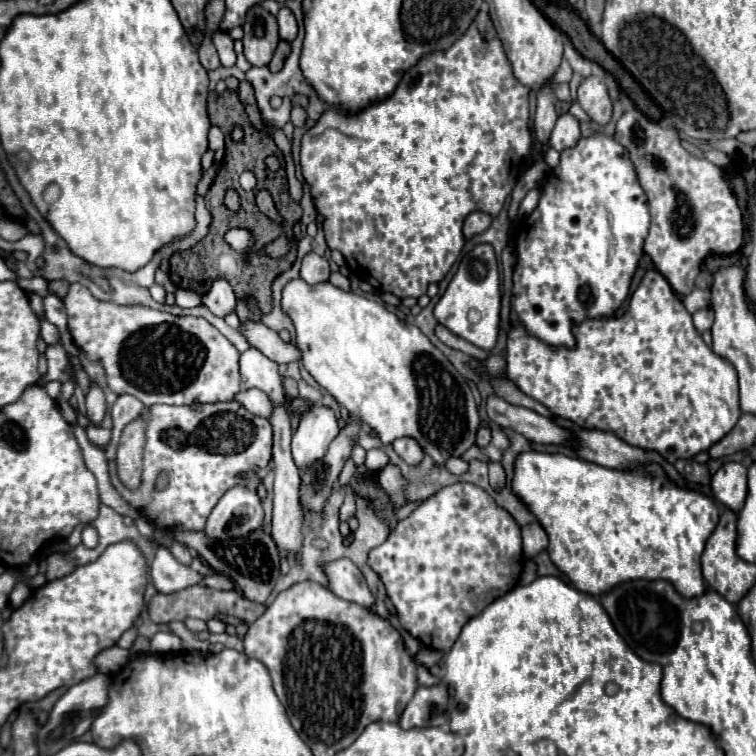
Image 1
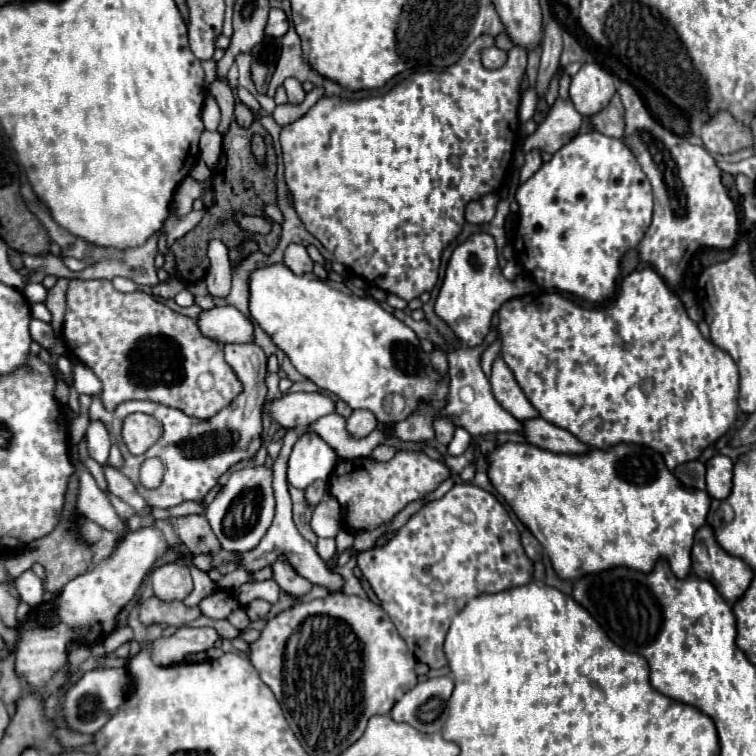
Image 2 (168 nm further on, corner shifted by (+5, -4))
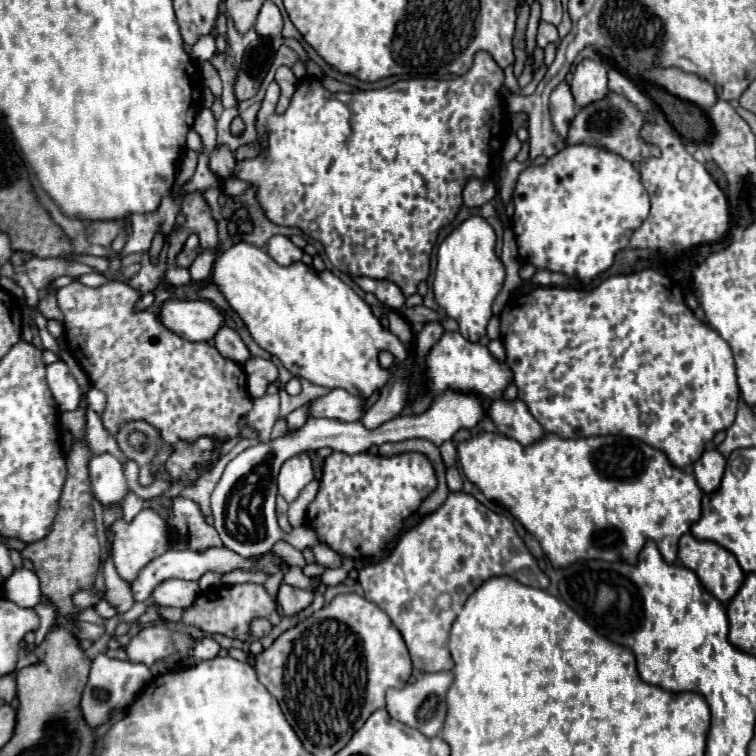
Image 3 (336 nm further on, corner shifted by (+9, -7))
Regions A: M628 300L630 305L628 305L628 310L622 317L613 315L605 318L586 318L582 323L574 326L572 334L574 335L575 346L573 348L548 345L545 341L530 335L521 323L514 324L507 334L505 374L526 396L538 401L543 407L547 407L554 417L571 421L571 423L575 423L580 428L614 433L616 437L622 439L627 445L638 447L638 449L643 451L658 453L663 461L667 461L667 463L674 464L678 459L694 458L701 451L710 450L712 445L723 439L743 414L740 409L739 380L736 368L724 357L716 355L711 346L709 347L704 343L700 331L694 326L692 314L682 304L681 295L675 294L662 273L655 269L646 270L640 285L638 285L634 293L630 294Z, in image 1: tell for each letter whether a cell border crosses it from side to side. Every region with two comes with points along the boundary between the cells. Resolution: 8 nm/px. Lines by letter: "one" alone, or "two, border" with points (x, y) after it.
A: one

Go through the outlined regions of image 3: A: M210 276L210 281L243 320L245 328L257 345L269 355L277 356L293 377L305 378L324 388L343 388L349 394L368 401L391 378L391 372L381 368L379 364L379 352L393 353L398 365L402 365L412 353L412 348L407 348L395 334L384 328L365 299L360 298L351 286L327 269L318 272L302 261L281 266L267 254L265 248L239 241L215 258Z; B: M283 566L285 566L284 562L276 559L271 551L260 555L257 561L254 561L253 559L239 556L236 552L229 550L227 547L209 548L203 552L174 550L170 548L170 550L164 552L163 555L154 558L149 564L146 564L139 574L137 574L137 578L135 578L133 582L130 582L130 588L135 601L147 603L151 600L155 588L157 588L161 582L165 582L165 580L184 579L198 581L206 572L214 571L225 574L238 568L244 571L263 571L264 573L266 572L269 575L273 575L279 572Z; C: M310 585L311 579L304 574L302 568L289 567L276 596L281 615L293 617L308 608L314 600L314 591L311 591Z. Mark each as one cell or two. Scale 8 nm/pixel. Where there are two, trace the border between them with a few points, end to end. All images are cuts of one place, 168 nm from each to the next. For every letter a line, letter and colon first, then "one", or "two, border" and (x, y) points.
A: one
B: one
C: two, border (281, 585), (287, 583), (295, 587), (309, 589)

